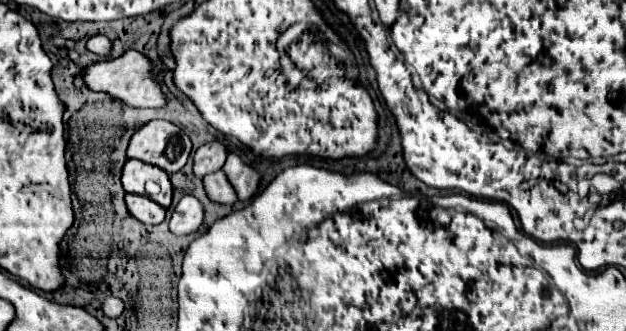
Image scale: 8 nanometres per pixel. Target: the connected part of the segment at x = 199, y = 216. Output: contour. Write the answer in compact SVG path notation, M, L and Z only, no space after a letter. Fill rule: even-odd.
M185 195L179 205L175 207L173 211L173 217L171 217L171 231L175 235L187 235L187 233L193 233L195 229L199 229L199 225L203 223L203 205L201 201L195 197L195 195Z

